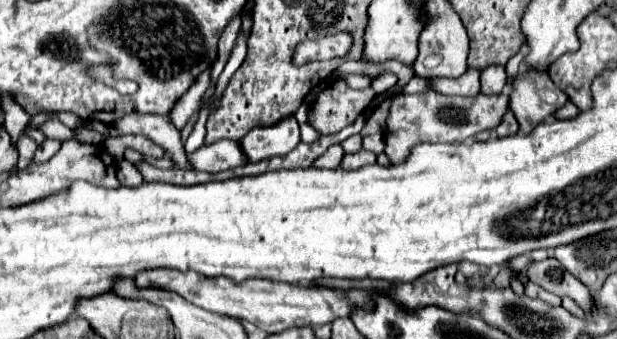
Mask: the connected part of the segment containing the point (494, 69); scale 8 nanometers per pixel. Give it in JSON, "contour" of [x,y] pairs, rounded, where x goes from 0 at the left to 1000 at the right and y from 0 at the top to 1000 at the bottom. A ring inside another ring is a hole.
{"contour":[[[791,195],[781,206],[781,224],[778,224],[778,242],[781,242],[781,277],[814,277],[814,260],[820,248],[820,212],[817,212],[817,195]]]}

